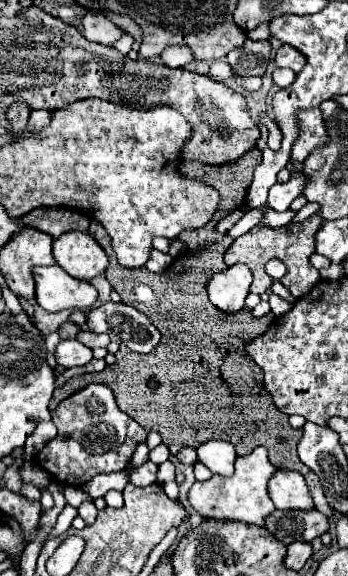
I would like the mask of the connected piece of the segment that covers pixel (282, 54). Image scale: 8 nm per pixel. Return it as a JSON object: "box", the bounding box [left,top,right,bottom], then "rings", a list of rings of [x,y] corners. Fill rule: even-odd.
{"box":[276,45,306,71],"rings":[[[282,45],[276,51],[276,65],[288,67],[292,71],[302,71],[302,67],[306,65],[306,59],[302,59],[302,55],[298,55],[298,51],[294,51],[290,45]]]}

